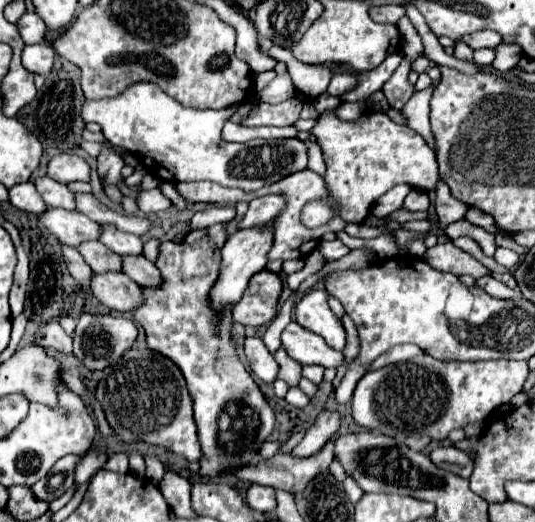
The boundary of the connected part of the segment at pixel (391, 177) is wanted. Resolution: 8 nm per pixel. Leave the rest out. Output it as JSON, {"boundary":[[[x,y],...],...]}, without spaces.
{"boundary":[[[329,110],[329,112],[320,114],[319,122],[311,130],[311,134],[317,136],[317,142],[323,150],[325,164],[327,164],[325,182],[329,186],[329,194],[333,194],[333,198],[337,198],[339,206],[331,206],[329,202],[311,202],[309,206],[305,206],[305,210],[301,212],[301,222],[305,222],[309,228],[323,226],[333,216],[341,216],[347,222],[359,224],[361,220],[367,218],[371,204],[397,184],[409,184],[411,188],[437,188],[439,172],[437,172],[437,160],[435,160],[433,150],[427,146],[427,142],[415,130],[393,122],[389,116],[385,116],[381,112],[367,112],[359,120],[359,124],[345,124],[339,118],[335,118],[333,110]]]}

